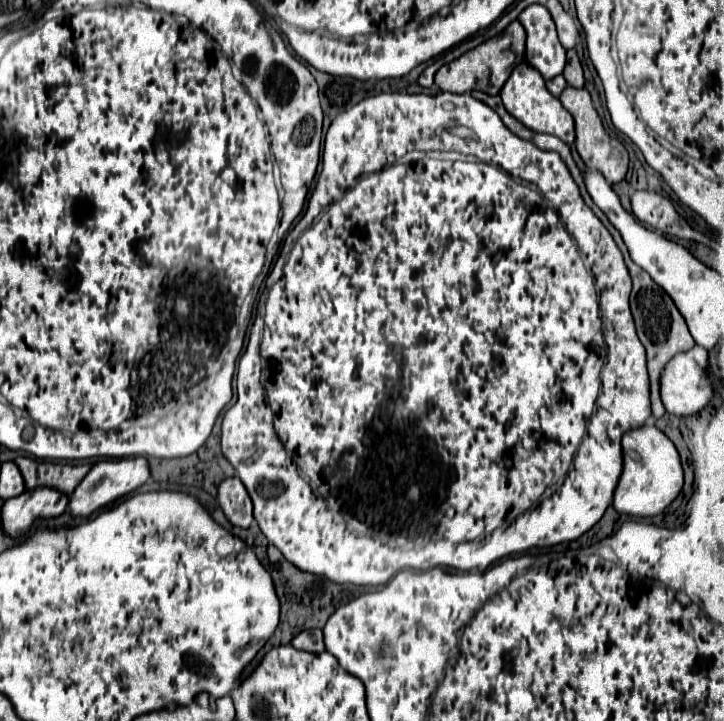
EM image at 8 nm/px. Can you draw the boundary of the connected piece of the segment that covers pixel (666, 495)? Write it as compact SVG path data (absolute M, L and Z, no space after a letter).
M643 424L625 432L623 440L623 472L615 488L613 508L621 514L657 516L661 514L683 488L683 468L673 442L653 424Z

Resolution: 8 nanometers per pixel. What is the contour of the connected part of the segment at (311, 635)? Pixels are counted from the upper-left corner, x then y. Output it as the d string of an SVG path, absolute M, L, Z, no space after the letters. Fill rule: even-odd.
M303 630L301 634L297 634L291 642L293 648L297 650L305 650L305 652L323 652L325 644L323 644L323 632L321 630Z

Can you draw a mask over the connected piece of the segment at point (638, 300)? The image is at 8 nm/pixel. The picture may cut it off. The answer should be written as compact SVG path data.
M627 252L623 256L625 256L625 264L629 268L631 282L633 282L629 304L631 304L631 312L633 312L633 318L635 318L637 336L639 336L641 344L647 350L647 370L657 370L657 390L655 388L651 390L651 414L653 414L653 418L661 418L665 414L665 408L663 408L663 404L659 400L659 372L671 360L671 356L675 356L677 352L685 352L685 350L693 348L695 342L693 342L693 338L691 338L691 334L687 330L685 320L679 316L679 310L675 308L673 300L669 298L669 294L665 294L665 290L661 290L651 280L651 276L645 270L641 270L629 258Z

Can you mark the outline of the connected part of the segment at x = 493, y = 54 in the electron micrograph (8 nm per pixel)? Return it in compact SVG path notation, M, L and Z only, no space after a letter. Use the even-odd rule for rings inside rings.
M519 20L511 22L501 36L497 38L489 38L487 42L479 44L477 48L465 52L461 58L449 62L447 66L443 66L441 70L437 70L435 74L435 84L441 90L449 90L449 92L467 92L467 90L481 90L485 94L499 94L499 90L503 88L505 80L509 78L511 70L523 62L525 58L525 30L521 28Z

